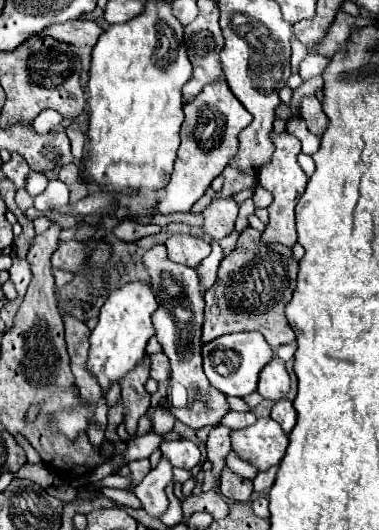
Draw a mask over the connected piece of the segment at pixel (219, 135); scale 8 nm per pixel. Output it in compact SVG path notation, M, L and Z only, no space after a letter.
M216 81L208 85L192 103L184 105L184 123L182 123L182 143L178 149L178 159L170 175L170 183L160 191L156 205L148 211L154 215L186 213L192 205L206 193L210 183L224 171L232 155L238 151L238 133L250 125L252 117L242 107L242 103L232 95L226 81Z

